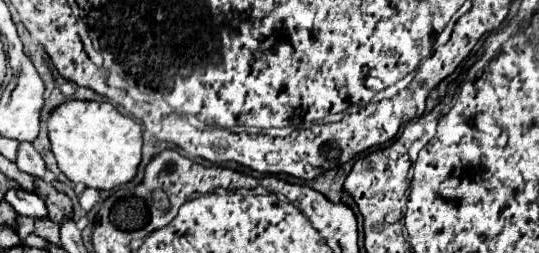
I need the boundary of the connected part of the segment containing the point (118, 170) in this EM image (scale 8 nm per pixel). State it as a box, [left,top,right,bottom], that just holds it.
[47,100,143,190]

